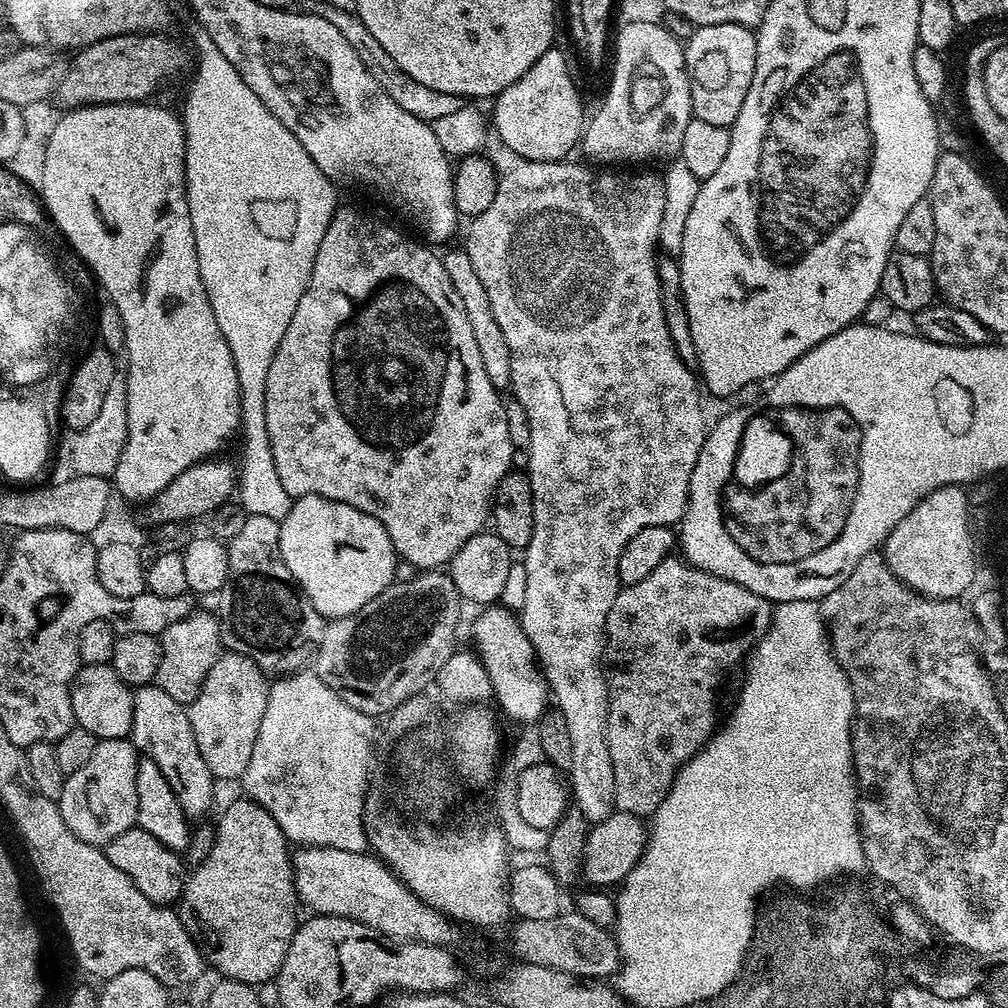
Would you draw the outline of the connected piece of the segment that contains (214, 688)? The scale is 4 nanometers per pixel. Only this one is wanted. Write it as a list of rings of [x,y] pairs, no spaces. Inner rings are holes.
[[[224,650],[214,666],[210,666],[210,674],[206,674],[196,697],[187,705],[190,726],[194,730],[194,742],[198,742],[198,750],[202,750],[202,758],[206,758],[206,766],[210,766],[217,781],[239,781],[243,777],[250,763],[263,715],[266,714],[269,685],[265,672],[249,656]]]

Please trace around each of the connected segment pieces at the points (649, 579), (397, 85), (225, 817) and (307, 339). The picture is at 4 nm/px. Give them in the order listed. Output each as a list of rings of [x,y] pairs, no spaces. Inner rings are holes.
[[[679,555],[667,556],[662,566],[657,566],[642,582],[634,582],[621,587],[614,598],[614,606],[610,606],[608,625],[604,628],[606,637],[606,667],[603,669],[604,681],[608,687],[608,713],[606,714],[606,738],[610,746],[610,762],[614,762],[614,798],[615,811],[639,816],[651,817],[658,806],[666,798],[670,786],[674,782],[678,769],[694,754],[698,754],[712,738],[712,733],[718,727],[716,711],[724,700],[724,691],[729,688],[732,694],[739,693],[742,683],[742,669],[756,641],[761,640],[766,630],[772,625],[774,611],[773,601],[754,594],[754,590],[746,590],[746,586],[738,586],[738,582],[730,582],[726,578],[718,578],[714,574],[706,574],[706,570],[698,570],[693,564]]]
[[[321,2],[317,8],[314,8],[314,12],[315,15],[326,18],[326,22],[338,26],[338,30],[342,30],[342,38],[346,38],[346,42],[350,42],[350,46],[354,46],[354,54],[358,54],[358,58],[362,58],[362,66],[366,66],[366,70],[370,70],[370,74],[374,74],[374,82],[378,82],[378,86],[382,86],[382,90],[386,90],[386,94],[390,94],[390,98],[394,98],[394,102],[398,102],[398,106],[402,106],[402,110],[414,114],[414,118],[433,122],[448,117],[451,113],[457,113],[461,108],[461,97],[445,94],[442,90],[433,90],[431,86],[422,86],[422,82],[410,78],[410,74],[406,74],[406,70],[402,70],[402,66],[398,66],[398,62],[394,62],[394,58],[390,58],[390,54],[386,54],[386,50],[382,50],[382,46],[375,40],[374,34],[370,34],[370,30],[366,30],[366,26],[360,21],[359,16],[351,11],[338,9],[327,2]]]
[[[249,798],[241,799],[234,801],[214,824],[216,841],[210,854],[206,854],[204,861],[195,865],[185,879],[178,911],[184,929],[200,945],[207,963],[211,967],[213,964],[223,979],[261,986],[275,977],[290,950],[298,927],[298,897],[296,880],[292,876],[290,841],[262,805]]]
[[[337,207],[332,215],[330,226],[326,226],[326,234],[322,234],[322,246],[318,246],[318,254],[314,258],[314,270],[310,274],[310,282],[294,309],[294,318],[290,318],[290,326],[286,326],[286,334],[282,334],[282,342],[278,342],[278,350],[274,354],[274,362],[270,362],[270,374],[266,374],[266,430],[270,434],[270,450],[274,450],[274,470],[278,470],[278,478],[282,478],[282,486],[294,498],[302,496],[321,496],[327,500],[337,500],[346,506],[354,506],[354,510],[362,510],[370,514],[370,518],[378,518],[390,534],[390,542],[394,546],[397,557],[408,564],[413,564],[416,570],[440,570],[447,565],[449,560],[458,554],[462,542],[474,538],[474,534],[485,531],[490,520],[492,499],[498,490],[498,482],[512,468],[511,456],[513,448],[510,440],[510,431],[506,420],[505,405],[500,400],[501,393],[492,385],[490,378],[482,367],[482,354],[478,354],[478,346],[474,342],[474,330],[470,330],[470,321],[466,318],[466,310],[462,306],[462,298],[458,298],[458,290],[454,290],[454,282],[450,282],[450,274],[446,274],[446,266],[439,255],[431,252],[433,249],[419,239],[411,240],[403,236],[396,228],[375,220],[372,216],[363,216],[356,208]]]

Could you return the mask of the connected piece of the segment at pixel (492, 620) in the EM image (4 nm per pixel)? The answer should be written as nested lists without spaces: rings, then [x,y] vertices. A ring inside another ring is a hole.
[[[488,606],[479,613],[477,622],[474,624],[474,630],[470,633],[472,640],[471,647],[476,655],[480,657],[489,674],[491,695],[496,700],[496,704],[512,720],[521,720],[524,726],[531,725],[533,722],[541,719],[545,715],[544,707],[549,707],[550,693],[548,683],[544,681],[544,673],[540,671],[540,665],[536,659],[536,651],[526,638],[524,627],[520,625],[517,613],[504,606]]]

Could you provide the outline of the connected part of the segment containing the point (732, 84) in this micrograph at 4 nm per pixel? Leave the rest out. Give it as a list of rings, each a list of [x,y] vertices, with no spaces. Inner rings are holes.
[[[701,24],[693,32],[696,33],[684,44],[684,68],[688,72],[690,82],[692,115],[702,122],[711,122],[714,126],[731,129],[738,118],[738,110],[742,110],[742,102],[746,102],[746,90],[750,90],[750,82],[754,78],[755,31],[741,24]]]

